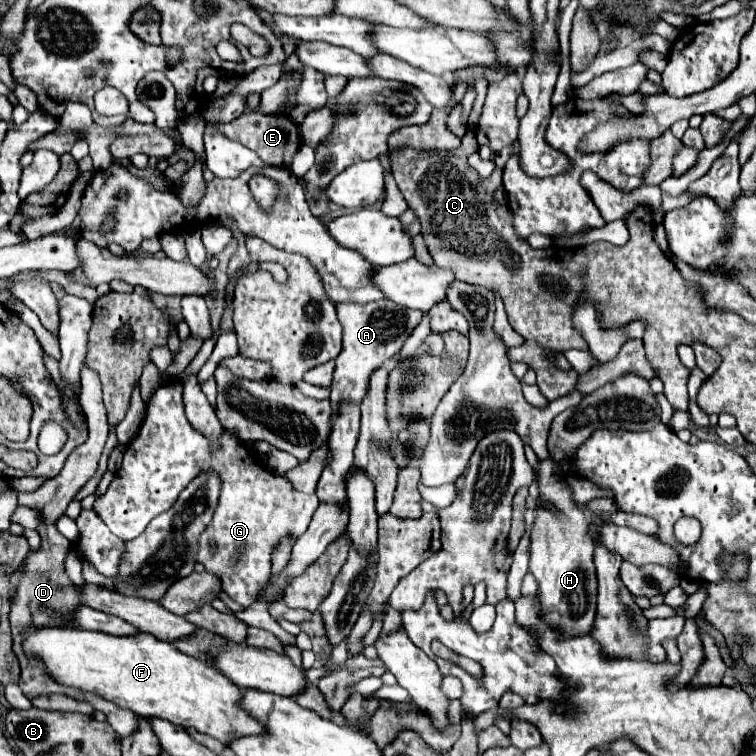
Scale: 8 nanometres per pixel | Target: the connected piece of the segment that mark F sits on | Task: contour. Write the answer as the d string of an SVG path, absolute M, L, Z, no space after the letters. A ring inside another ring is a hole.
M45 627L45 629L31 629L25 633L23 647L29 655L37 655L43 659L47 673L61 685L75 687L81 691L91 691L101 695L107 701L113 701L115 705L129 709L137 715L143 715L147 719L165 719L169 723L175 723L183 729L195 727L199 733L211 735L213 739L221 741L223 745L229 745L233 739L239 739L243 735L265 735L265 727L251 719L251 715L241 707L243 691L227 679L215 665L189 657L173 647L169 641L155 639L153 635L139 633L131 637L113 637L99 631L85 631L85 629L59 629L59 627Z

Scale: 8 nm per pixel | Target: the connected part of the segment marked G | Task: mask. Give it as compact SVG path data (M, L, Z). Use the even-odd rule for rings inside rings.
M171 383L171 385L163 385L151 399L151 403L147 405L147 417L137 433L137 437L129 443L125 457L123 457L123 465L117 471L117 475L113 477L107 493L103 497L99 497L95 501L95 513L99 513L99 517L105 521L105 525L109 527L109 531L113 535L117 535L123 541L135 539L137 535L141 535L147 527L147 523L157 517L159 513L167 511L179 497L179 493L203 471L215 471L215 475L221 479L221 495L219 495L219 505L215 509L213 521L207 525L207 531L201 533L199 537L199 551L195 557L195 563L203 563L205 571L215 575L221 583L221 589L235 599L237 603L241 603L243 607L249 607L251 603L255 603L259 599L259 595L265 591L267 583L269 583L269 575L271 575L271 547L275 547L275 543L279 543L279 539L283 539L283 535L293 533L295 537L299 537L299 533L305 533L315 509L319 507L320 501L314 493L308 495L301 493L297 489L293 489L293 485L283 479L281 475L273 473L267 465L263 465L259 459L259 455L247 447L243 441L239 441L233 433L223 431L223 435L219 437L219 445L213 447L209 443L209 439L205 439L199 431L195 431L191 427L191 423L185 417L183 411L183 391L179 383ZM209 541L217 541L217 555L211 555L211 547Z

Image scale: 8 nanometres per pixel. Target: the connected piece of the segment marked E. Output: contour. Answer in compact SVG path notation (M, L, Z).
M243 113L239 119L225 123L225 125L215 125L215 129L223 131L231 141L237 141L245 145L247 149L255 151L263 161L275 165L275 167L289 167L299 145L299 127L285 115L265 115L265 113Z

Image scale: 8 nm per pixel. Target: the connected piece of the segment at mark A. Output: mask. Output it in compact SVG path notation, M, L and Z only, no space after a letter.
M373 301L373 303L339 303L337 317L343 325L343 351L335 359L337 367L331 383L331 403L337 409L341 399L349 399L353 403L361 403L367 393L367 379L375 367L387 363L411 335L411 331L419 325L423 313L407 311L407 307L399 307L393 301Z

